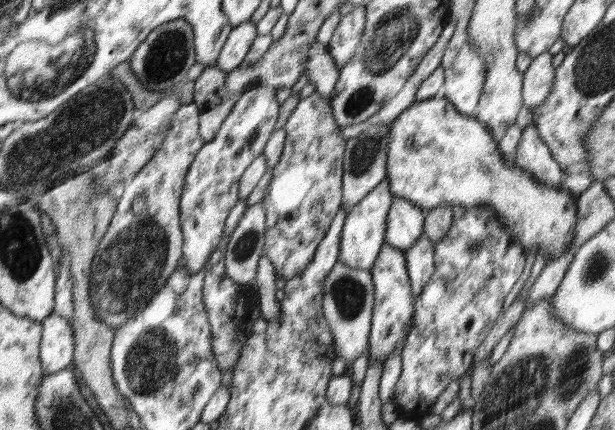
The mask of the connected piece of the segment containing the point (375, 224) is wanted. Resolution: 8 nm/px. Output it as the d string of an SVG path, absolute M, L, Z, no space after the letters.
M384 178L370 193L366 194L348 213L340 238L338 261L352 269L371 269L385 244L386 219L395 198L390 191L390 182Z

